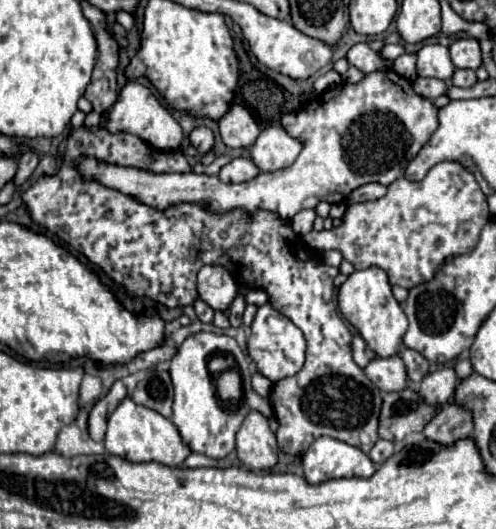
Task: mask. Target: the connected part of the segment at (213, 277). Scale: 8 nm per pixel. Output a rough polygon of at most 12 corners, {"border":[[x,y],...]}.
{"border":[[203,265],[197,293],[215,311],[239,293],[221,265]]}

